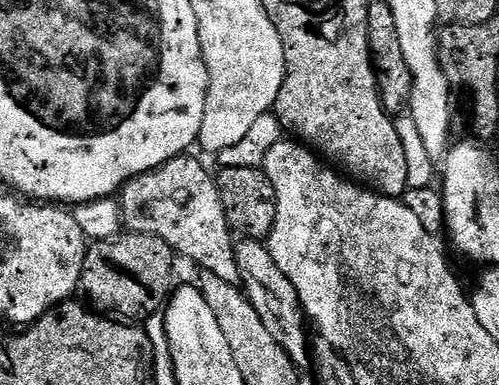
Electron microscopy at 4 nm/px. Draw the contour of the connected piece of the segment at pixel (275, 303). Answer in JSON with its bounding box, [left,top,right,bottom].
[235,238,313,369]

